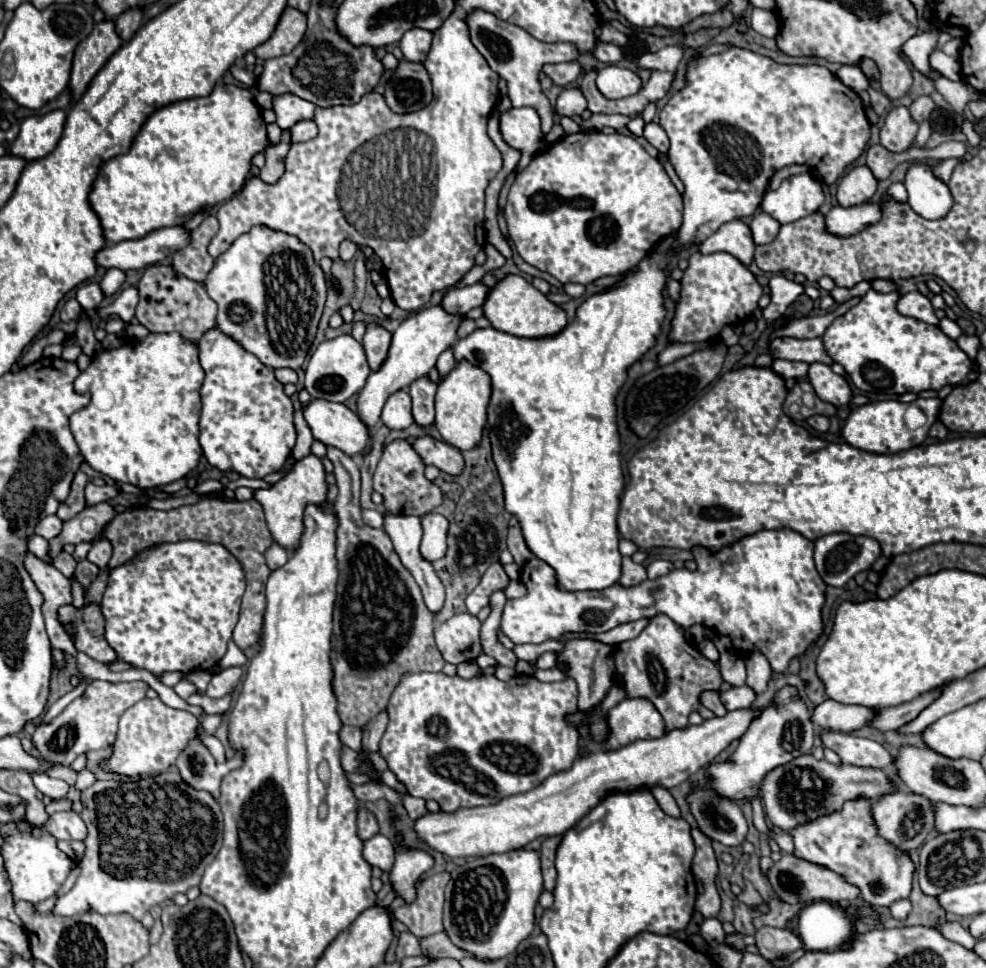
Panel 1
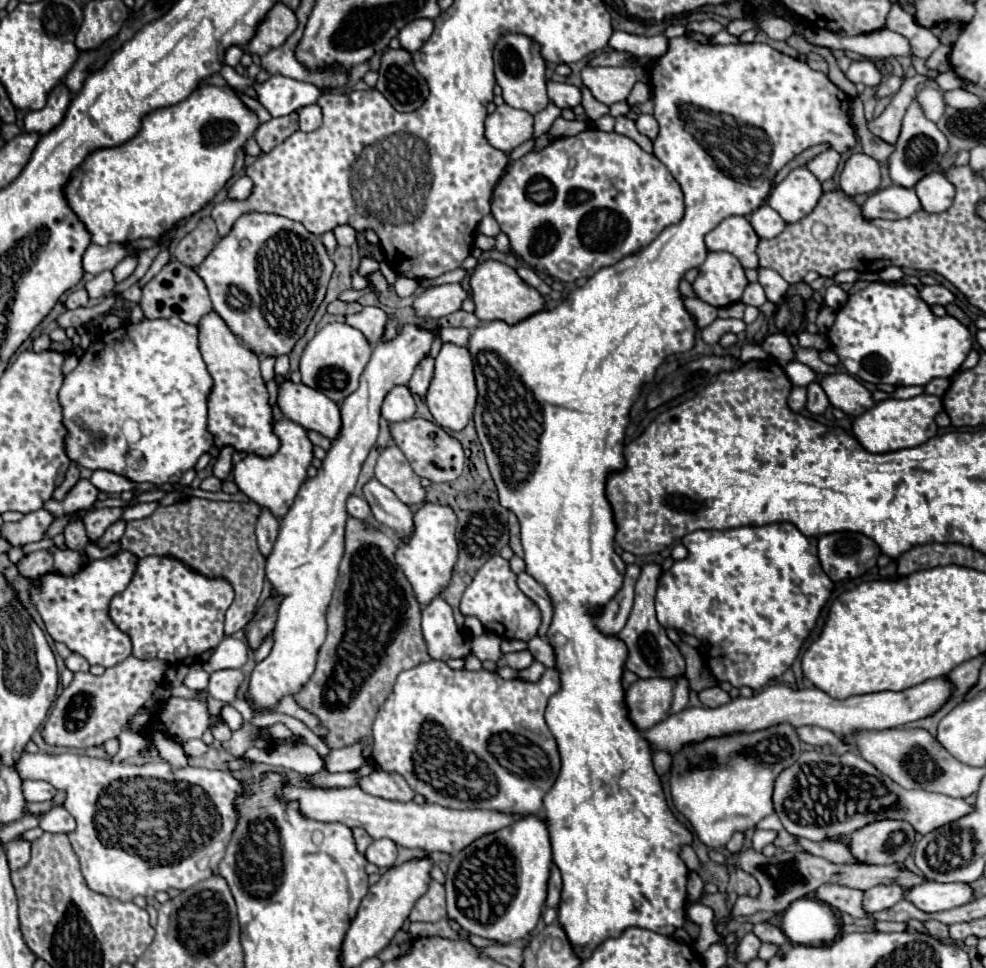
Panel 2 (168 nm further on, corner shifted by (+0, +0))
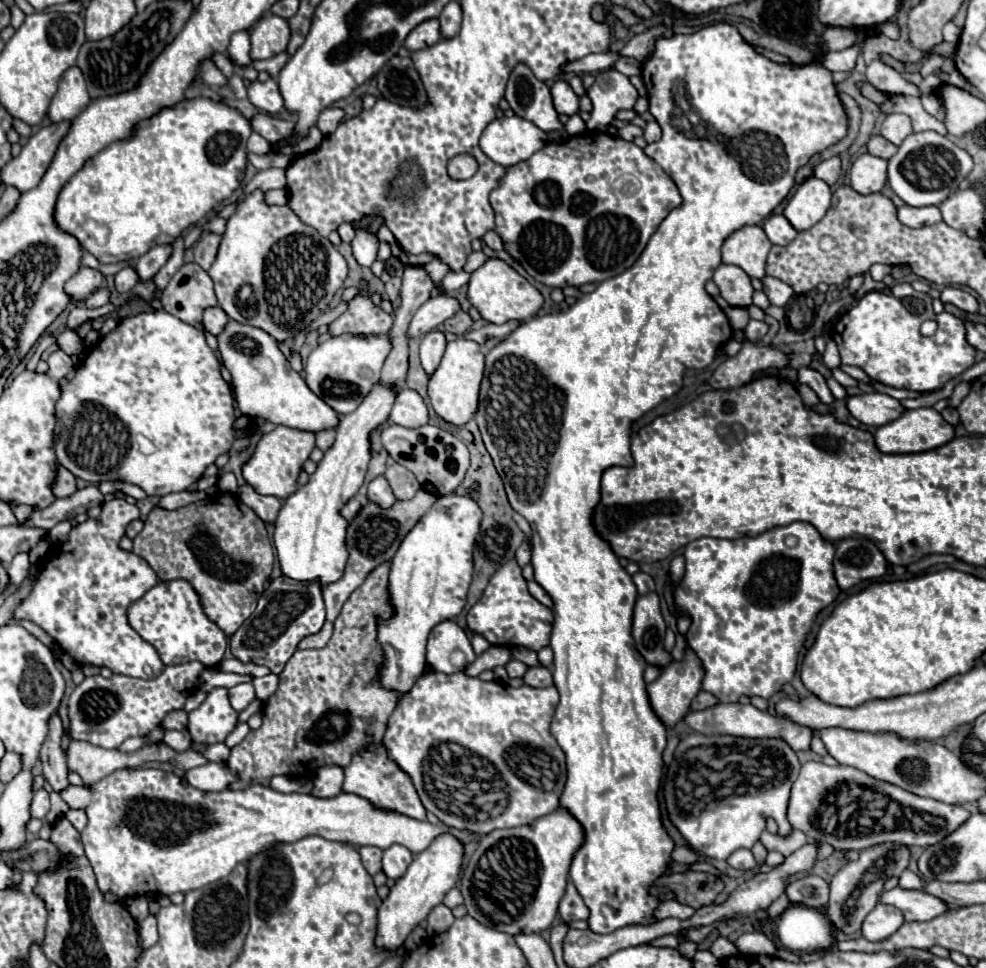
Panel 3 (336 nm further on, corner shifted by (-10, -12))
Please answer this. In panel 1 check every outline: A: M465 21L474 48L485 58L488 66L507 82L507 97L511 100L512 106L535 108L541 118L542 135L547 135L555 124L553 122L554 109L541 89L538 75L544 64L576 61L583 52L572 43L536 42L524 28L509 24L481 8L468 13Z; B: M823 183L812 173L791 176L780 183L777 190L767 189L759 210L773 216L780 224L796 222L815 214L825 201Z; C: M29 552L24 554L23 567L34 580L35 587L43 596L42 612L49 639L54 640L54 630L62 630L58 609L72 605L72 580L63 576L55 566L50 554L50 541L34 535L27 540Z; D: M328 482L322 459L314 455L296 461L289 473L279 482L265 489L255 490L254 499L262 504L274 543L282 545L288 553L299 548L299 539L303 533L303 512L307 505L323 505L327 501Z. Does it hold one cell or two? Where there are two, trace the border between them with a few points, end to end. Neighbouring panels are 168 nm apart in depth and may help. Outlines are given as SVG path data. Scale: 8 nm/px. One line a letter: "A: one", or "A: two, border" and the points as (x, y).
A: one
B: one
C: two, border (29, 552), (41, 559), (52, 565)
D: one

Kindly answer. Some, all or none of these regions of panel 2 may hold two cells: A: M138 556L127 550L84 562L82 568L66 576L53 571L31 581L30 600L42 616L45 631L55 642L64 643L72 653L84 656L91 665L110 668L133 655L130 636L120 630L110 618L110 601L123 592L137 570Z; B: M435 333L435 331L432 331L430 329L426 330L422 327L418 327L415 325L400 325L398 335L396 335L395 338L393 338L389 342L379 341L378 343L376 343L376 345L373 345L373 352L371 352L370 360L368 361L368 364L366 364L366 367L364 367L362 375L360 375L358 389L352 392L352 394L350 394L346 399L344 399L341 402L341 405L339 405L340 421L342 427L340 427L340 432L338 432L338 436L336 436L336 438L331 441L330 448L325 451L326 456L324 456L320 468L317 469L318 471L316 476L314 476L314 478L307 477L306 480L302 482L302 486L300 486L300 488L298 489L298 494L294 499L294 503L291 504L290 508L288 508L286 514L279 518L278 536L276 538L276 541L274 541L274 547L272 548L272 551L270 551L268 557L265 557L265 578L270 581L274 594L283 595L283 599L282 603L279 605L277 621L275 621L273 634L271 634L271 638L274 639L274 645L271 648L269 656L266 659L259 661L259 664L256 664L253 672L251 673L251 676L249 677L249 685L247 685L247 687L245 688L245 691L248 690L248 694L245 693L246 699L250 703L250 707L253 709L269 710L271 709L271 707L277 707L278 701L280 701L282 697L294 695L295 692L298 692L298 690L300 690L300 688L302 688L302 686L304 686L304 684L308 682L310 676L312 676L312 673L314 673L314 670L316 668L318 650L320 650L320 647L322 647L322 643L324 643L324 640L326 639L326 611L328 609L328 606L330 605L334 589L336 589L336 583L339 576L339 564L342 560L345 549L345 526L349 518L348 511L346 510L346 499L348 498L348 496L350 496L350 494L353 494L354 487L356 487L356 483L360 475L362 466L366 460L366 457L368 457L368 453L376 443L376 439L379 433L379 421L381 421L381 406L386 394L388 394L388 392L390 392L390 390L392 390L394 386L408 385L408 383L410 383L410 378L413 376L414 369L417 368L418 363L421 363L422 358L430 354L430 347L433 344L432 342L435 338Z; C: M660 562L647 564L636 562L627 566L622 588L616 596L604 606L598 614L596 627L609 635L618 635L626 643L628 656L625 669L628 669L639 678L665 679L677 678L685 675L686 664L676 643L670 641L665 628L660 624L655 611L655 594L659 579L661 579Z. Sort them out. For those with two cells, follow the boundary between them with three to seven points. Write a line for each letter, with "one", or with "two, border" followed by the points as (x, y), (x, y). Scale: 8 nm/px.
A: one
B: one
C: two, border (642, 564), (639, 576), (634, 584), (631, 610), (618, 634)

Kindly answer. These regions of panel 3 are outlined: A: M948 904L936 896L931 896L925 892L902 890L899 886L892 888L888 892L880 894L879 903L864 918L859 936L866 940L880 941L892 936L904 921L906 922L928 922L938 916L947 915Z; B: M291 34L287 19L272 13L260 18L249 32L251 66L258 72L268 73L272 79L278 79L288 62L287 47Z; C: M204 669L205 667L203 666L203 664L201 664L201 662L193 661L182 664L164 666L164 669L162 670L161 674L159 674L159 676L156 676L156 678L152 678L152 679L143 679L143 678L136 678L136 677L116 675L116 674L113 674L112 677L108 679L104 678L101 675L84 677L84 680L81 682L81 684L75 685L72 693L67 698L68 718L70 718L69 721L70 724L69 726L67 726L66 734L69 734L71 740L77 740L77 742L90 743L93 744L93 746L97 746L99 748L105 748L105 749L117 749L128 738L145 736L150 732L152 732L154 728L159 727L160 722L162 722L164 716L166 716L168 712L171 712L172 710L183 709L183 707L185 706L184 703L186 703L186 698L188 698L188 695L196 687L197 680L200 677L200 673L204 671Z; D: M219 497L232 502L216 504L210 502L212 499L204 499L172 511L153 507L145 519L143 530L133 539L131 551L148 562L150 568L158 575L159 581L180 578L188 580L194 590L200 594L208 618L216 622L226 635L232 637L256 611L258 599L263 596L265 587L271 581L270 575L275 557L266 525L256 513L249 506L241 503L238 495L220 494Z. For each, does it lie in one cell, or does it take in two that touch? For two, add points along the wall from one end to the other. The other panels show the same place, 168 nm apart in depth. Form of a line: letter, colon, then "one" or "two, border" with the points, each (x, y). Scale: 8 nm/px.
A: two, border (879, 902), (882, 901), (889, 905), (894, 905), (901, 912), (905, 920)
B: two, border (286, 51), (284, 50), (269, 58), (252, 61)
C: one
D: one

